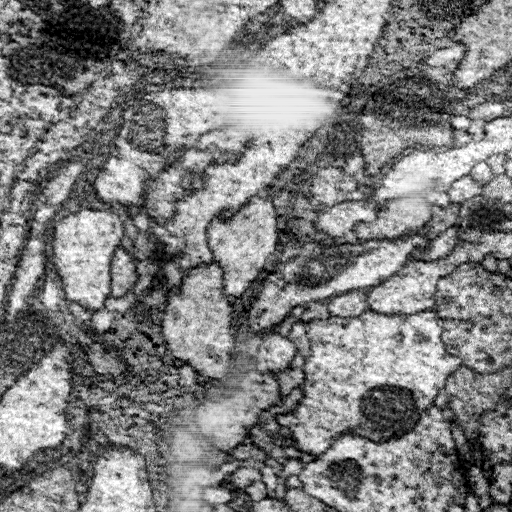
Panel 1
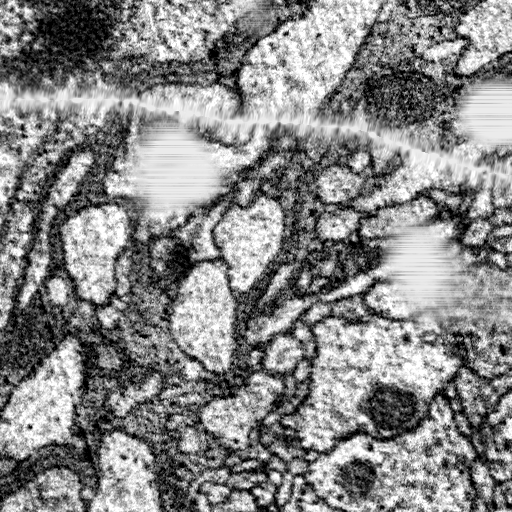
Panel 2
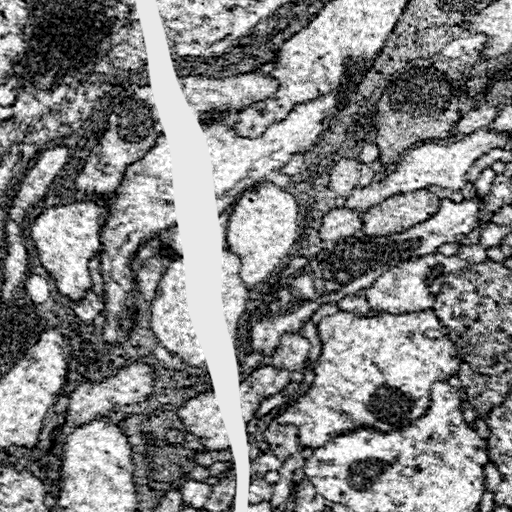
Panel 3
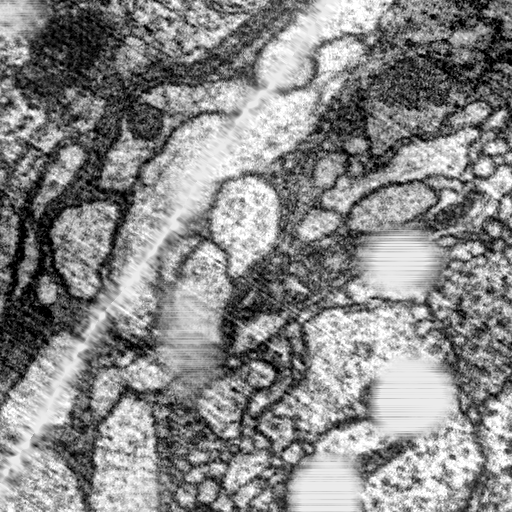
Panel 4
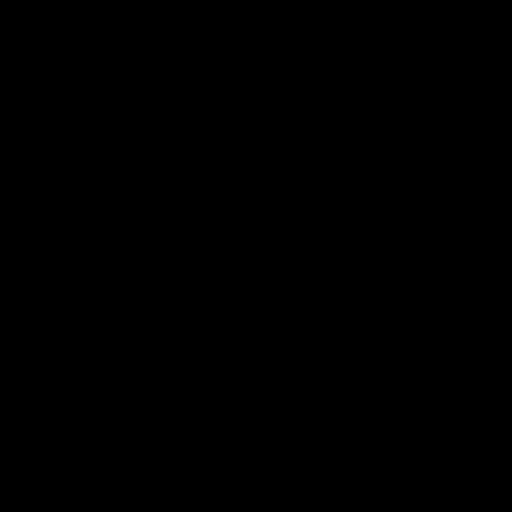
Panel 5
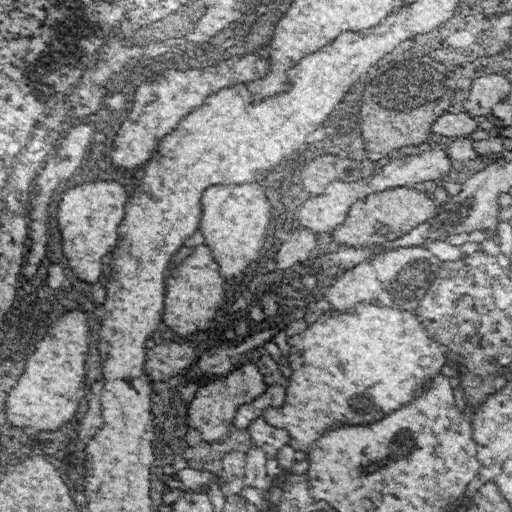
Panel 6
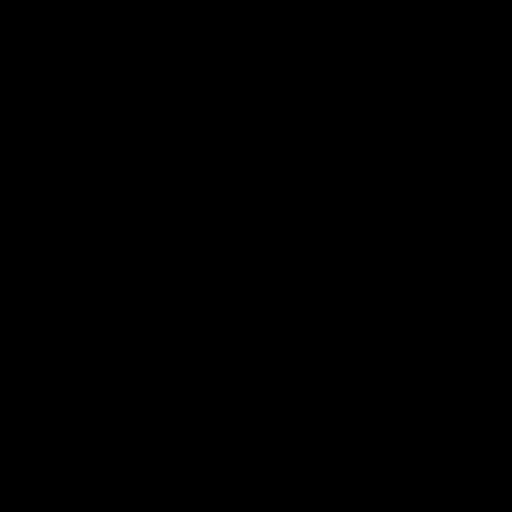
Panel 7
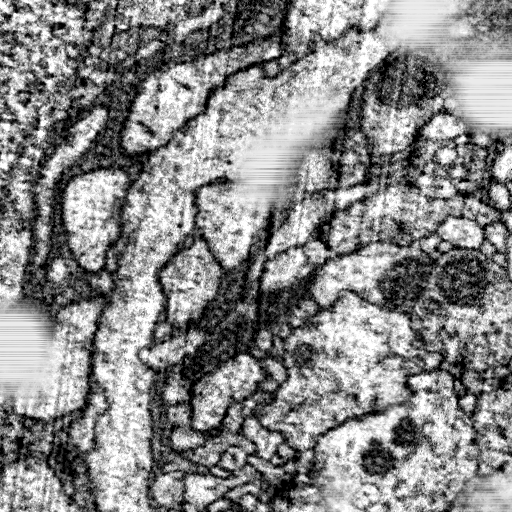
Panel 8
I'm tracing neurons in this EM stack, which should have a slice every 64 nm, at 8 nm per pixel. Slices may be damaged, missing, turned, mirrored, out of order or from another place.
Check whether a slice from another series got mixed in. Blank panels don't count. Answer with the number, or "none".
none

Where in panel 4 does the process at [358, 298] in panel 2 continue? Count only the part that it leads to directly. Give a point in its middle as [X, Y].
[337, 298]

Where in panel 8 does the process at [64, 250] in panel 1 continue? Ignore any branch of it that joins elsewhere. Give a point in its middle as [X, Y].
[92, 204]

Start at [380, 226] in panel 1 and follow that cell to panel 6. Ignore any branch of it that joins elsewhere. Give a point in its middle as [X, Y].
[384, 217]

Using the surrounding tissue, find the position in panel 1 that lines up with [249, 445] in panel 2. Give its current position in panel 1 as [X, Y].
[242, 444]

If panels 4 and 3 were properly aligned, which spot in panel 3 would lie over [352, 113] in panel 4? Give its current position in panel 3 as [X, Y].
[366, 117]

